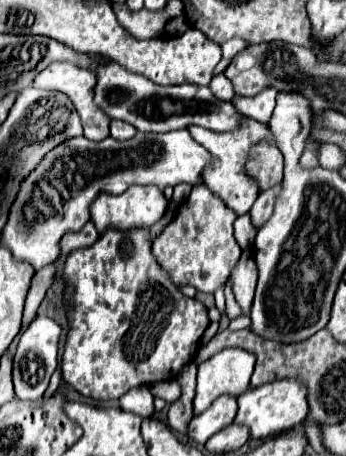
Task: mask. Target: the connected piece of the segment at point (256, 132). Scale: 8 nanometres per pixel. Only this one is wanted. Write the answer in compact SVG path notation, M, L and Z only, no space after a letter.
M243 116L241 126L235 130L229 130L229 132L213 134L211 130L205 130L201 126L189 126L189 132L191 132L193 140L211 154L211 162L203 168L203 174L201 174L203 184L209 188L209 192L213 196L221 198L223 204L229 210L233 210L237 216L247 214L257 198L257 184L243 172L243 166L249 160L249 150L251 150L253 142L259 142L261 138L269 138L269 142L273 142L273 134L271 134L269 126L263 126L263 124Z

